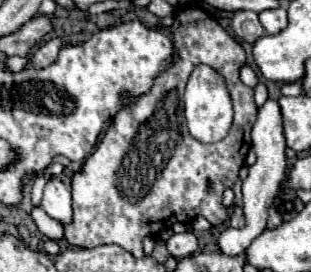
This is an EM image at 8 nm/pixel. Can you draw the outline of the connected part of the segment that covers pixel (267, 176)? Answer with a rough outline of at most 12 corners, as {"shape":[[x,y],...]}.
{"shape":[[276,100],[252,128],[258,160],[242,184],[246,224],[216,240],[240,256],[266,230],[286,178],[286,142]]}

